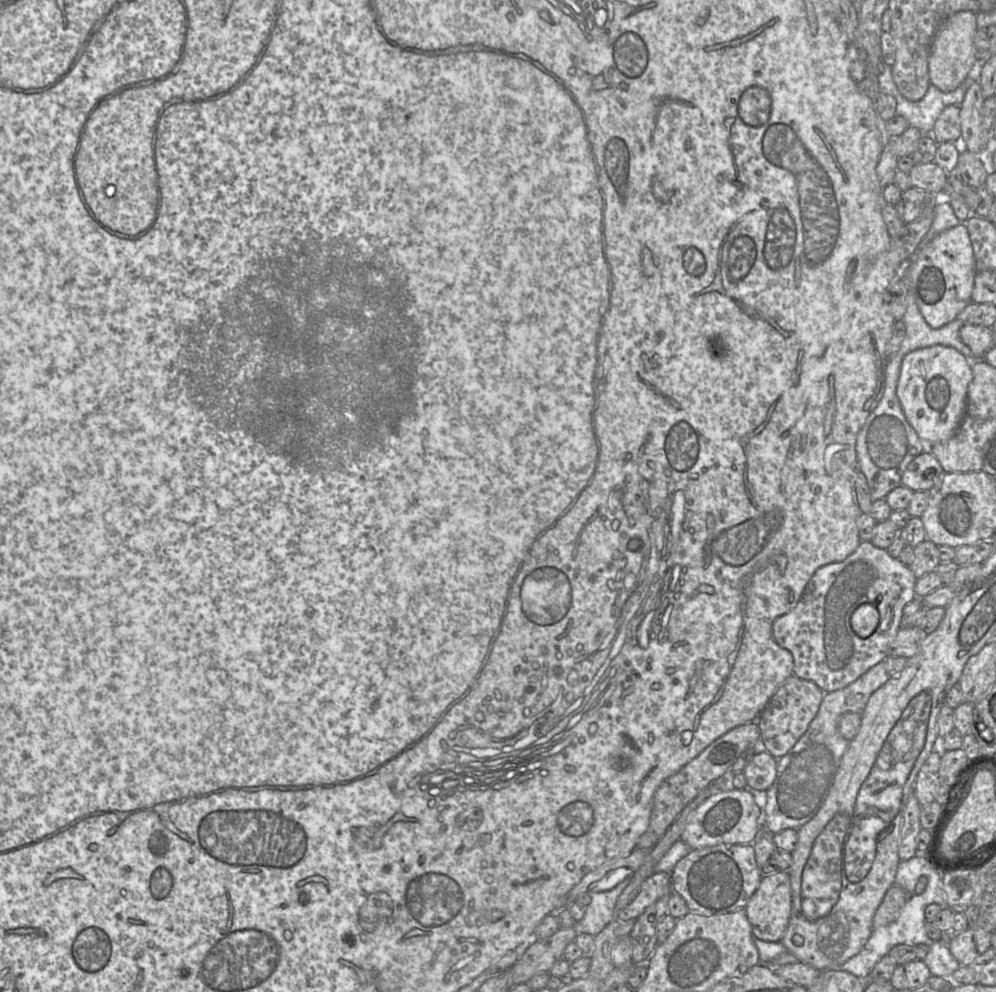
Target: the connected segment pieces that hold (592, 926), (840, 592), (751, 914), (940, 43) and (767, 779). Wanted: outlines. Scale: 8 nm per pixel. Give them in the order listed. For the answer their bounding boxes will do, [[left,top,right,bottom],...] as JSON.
[[574,877,632,934],[772,541,917,693],[745,871,792,941],[928,11,980,92],[743,748,777,791]]

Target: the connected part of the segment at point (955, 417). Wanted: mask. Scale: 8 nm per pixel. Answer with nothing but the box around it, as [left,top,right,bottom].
[897,345,972,445]

